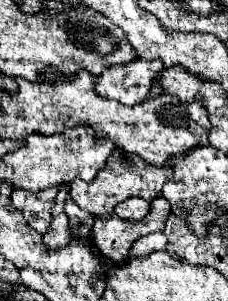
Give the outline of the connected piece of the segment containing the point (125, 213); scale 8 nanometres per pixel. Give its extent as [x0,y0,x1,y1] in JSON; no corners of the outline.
[114,197,150,221]

